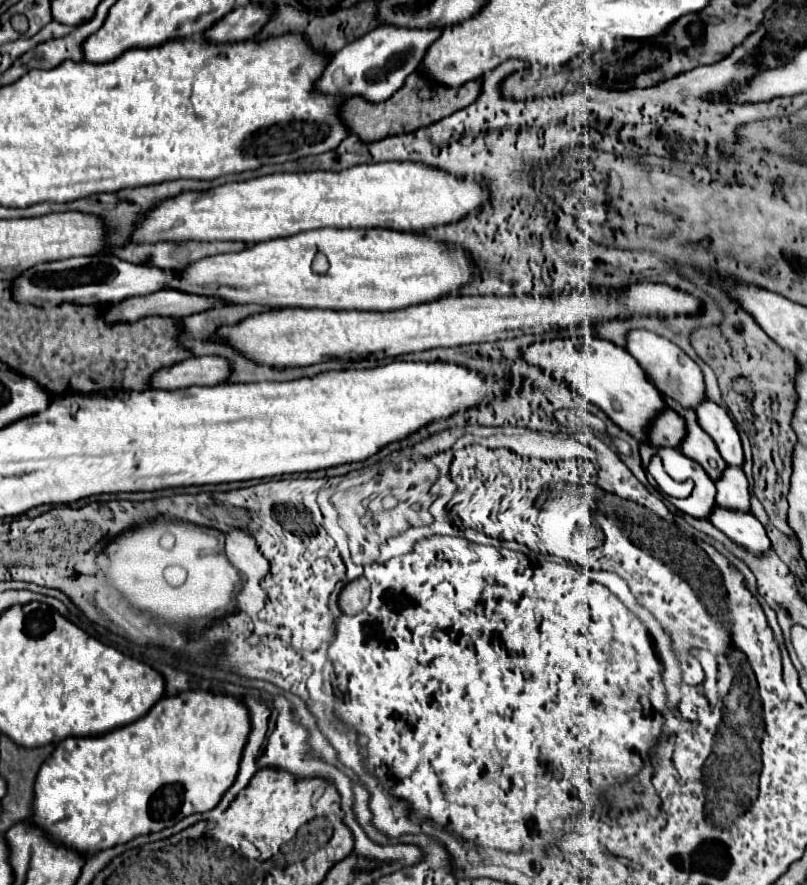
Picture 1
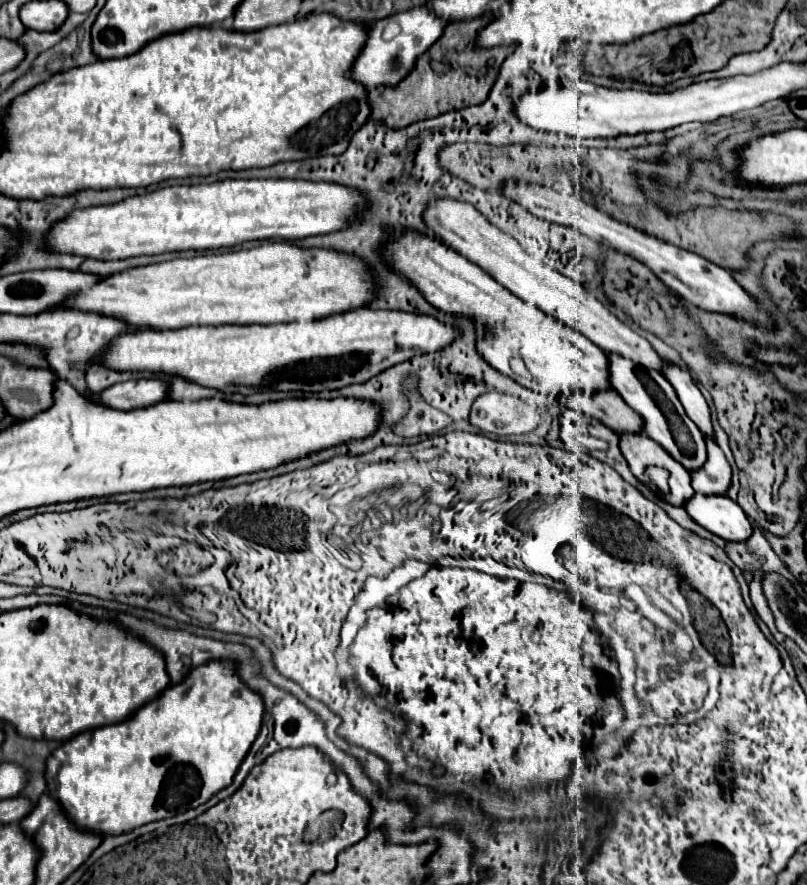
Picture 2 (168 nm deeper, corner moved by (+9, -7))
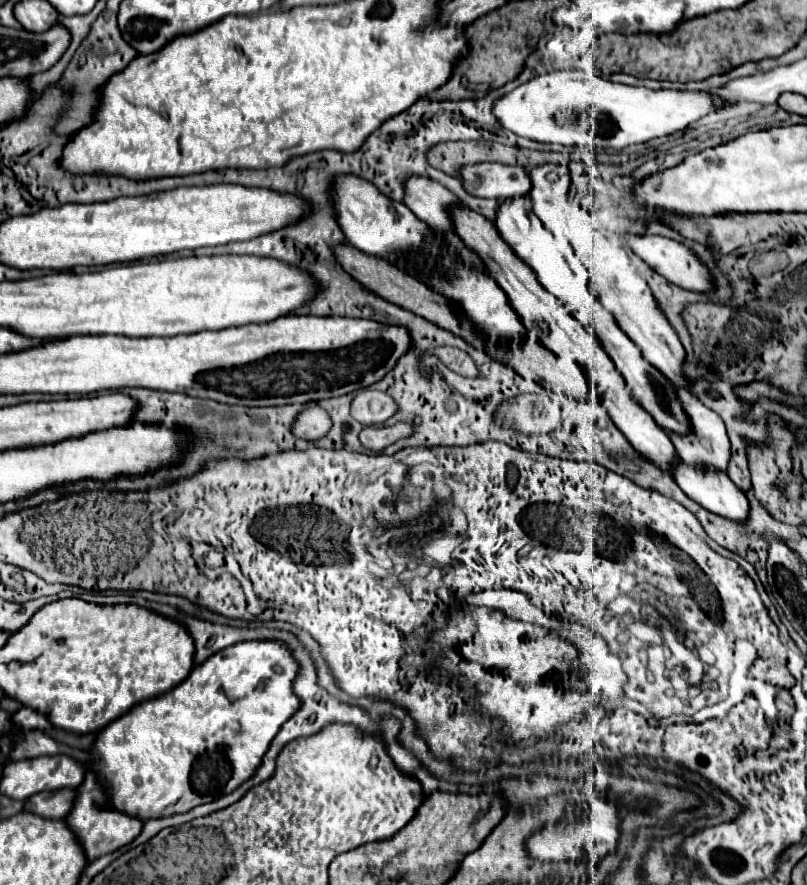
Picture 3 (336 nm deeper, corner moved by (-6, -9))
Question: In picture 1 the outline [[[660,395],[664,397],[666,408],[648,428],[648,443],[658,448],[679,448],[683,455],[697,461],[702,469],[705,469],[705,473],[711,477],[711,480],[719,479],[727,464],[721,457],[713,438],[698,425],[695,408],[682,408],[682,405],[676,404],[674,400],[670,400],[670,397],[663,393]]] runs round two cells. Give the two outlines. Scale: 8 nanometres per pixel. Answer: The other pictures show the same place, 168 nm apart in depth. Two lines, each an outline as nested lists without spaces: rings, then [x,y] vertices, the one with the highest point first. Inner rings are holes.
[[[660,393],[660,395],[664,397],[668,409],[672,409],[684,418],[686,433],[684,442],[680,444],[679,451],[689,459],[697,461],[702,469],[705,469],[705,473],[711,477],[711,480],[719,479],[727,464],[721,457],[713,438],[698,425],[695,408],[682,408],[682,405],[670,400],[670,397],[663,393]]]
[[[666,407],[648,428],[648,443],[658,448],[680,448],[685,433],[684,418]]]

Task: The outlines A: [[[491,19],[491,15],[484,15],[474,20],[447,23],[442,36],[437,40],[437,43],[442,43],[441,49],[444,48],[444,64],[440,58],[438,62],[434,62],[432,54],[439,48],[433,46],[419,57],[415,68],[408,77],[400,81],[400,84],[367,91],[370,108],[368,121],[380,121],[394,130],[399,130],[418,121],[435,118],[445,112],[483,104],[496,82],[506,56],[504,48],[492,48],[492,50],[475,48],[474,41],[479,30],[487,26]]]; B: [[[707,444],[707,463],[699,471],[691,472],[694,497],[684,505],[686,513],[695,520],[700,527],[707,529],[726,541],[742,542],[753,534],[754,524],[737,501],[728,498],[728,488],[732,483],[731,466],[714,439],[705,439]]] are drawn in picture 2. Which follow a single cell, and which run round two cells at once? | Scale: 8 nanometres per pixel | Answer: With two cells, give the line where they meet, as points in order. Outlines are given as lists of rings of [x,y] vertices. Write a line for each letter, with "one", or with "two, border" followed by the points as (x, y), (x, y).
A: one
B: two, border (695, 493), (711, 495), (726, 495)

